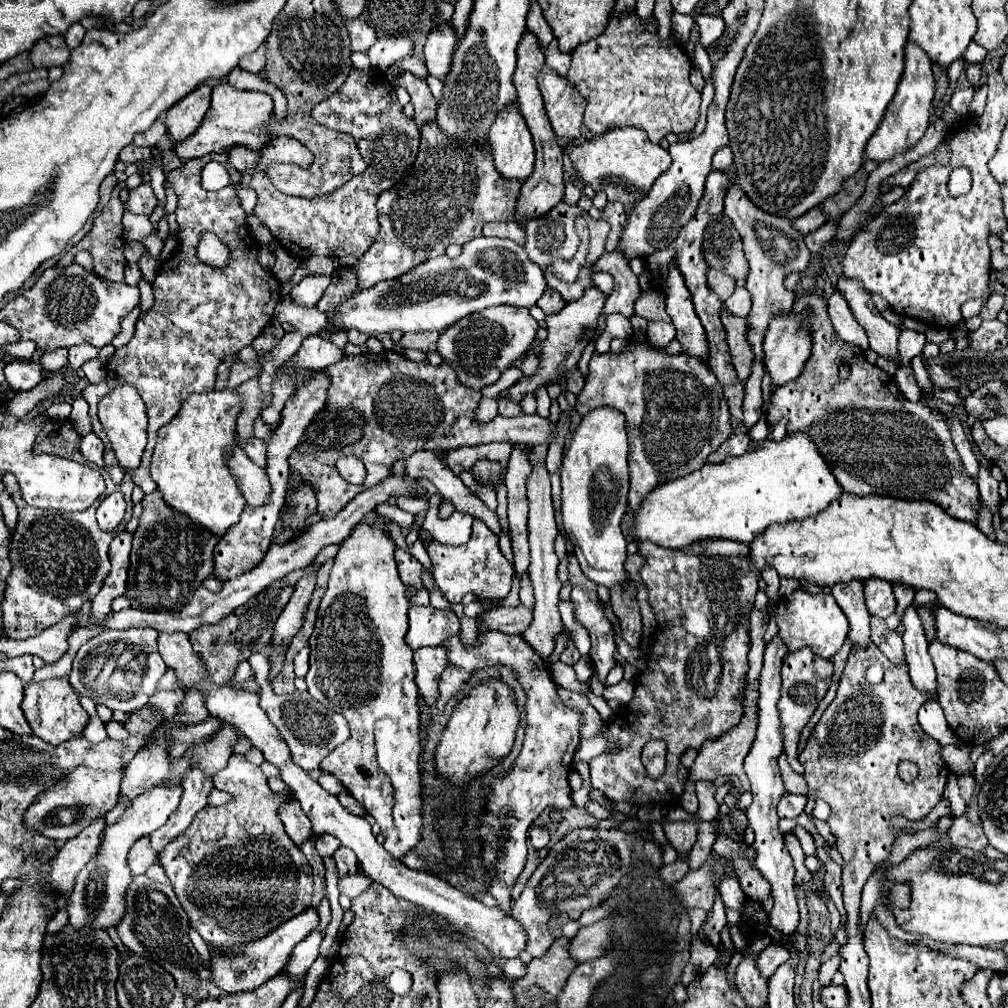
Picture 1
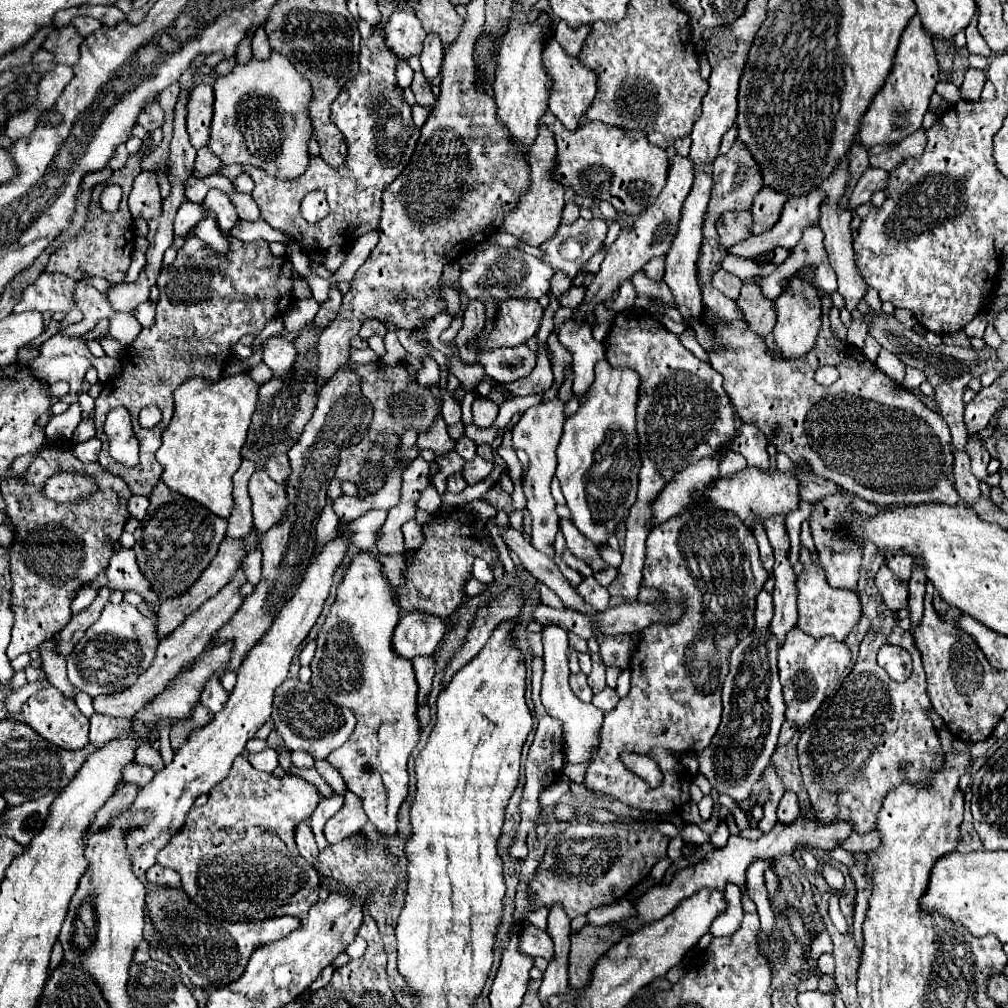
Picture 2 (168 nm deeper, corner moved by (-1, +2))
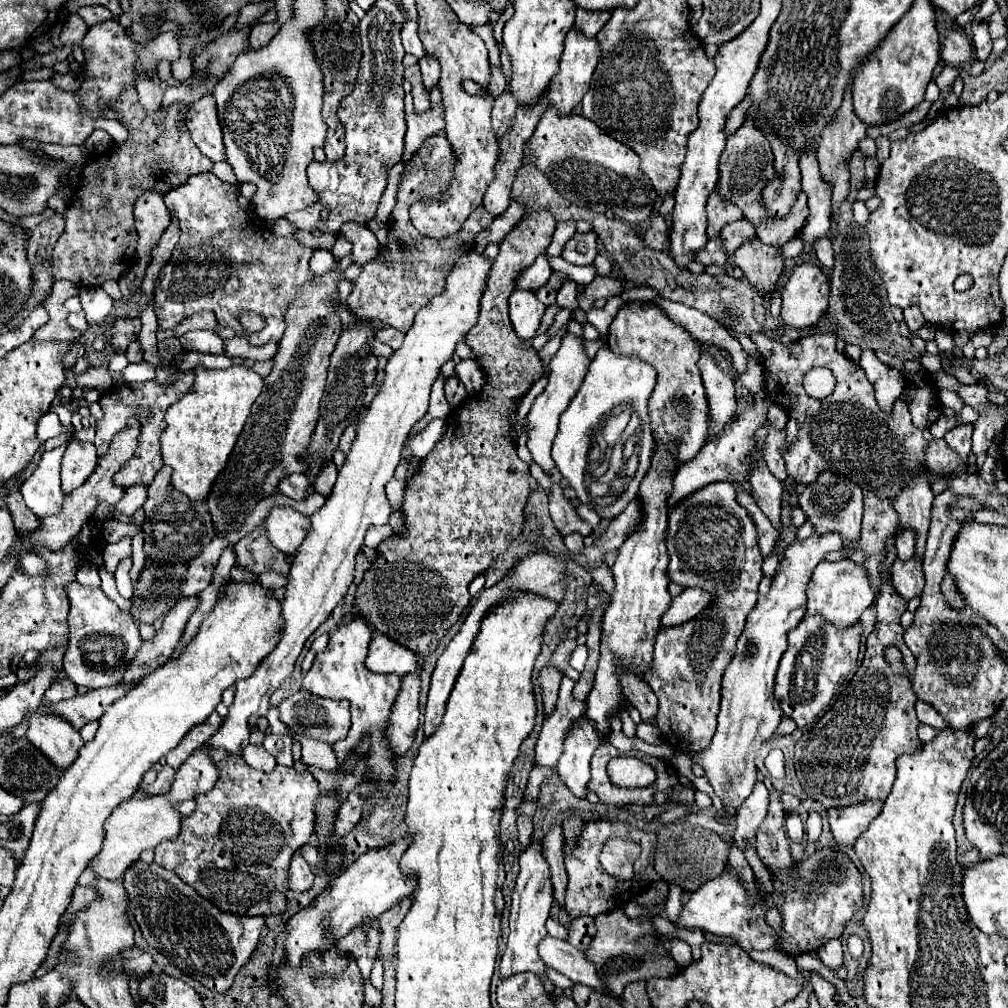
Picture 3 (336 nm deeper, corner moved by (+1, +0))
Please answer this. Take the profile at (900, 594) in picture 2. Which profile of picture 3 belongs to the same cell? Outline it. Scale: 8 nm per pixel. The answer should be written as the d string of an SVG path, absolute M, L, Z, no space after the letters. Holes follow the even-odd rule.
M915 557L909 561L897 559L891 567L889 579L891 579L895 593L899 593L899 597L903 597L903 601L911 601L913 597L919 597L923 591L923 585L925 585L921 563Z

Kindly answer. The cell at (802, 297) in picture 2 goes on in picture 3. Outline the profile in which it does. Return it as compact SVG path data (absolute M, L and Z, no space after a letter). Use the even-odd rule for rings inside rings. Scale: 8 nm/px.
M809 263L797 265L781 293L781 319L785 327L805 329L817 325L827 311L829 283L825 273Z

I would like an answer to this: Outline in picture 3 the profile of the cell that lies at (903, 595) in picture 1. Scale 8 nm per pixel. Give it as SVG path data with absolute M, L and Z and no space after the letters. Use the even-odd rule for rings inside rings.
M901 529L895 537L895 551L897 551L897 559L901 561L911 559L915 553L915 533L909 529Z

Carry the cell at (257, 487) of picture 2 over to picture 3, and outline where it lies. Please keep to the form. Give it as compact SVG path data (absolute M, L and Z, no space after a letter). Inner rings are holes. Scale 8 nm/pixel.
M273 505L265 517L267 539L285 555L295 555L309 531L309 517L297 513L293 507Z

